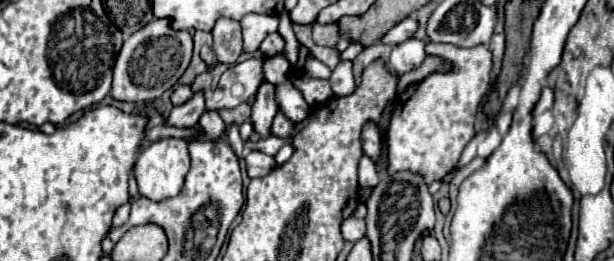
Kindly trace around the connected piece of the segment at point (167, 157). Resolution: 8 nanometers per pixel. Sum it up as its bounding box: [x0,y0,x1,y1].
[134,139,190,201]

